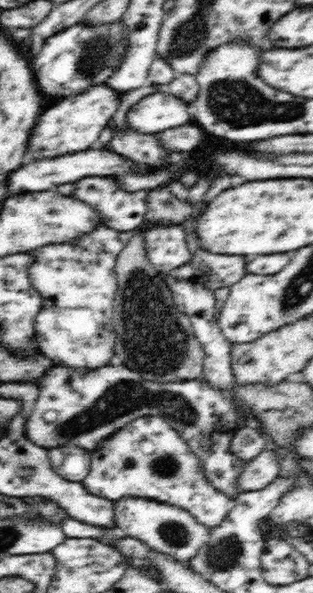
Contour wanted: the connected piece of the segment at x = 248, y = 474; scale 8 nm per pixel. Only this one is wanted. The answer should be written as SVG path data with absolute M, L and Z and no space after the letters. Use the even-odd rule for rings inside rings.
M268 448L260 452L254 459L245 463L244 469L237 477L237 491L260 491L279 477L280 466L277 451Z

